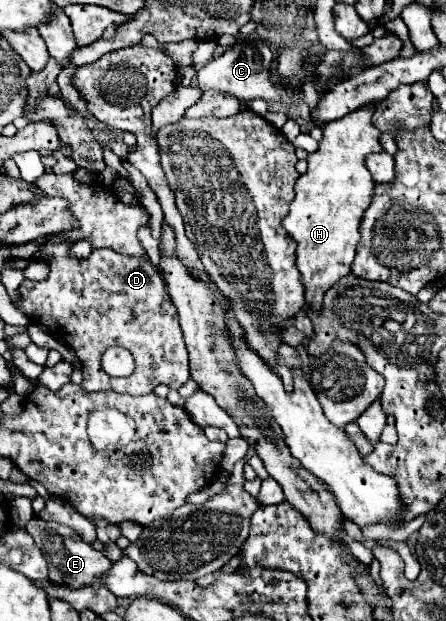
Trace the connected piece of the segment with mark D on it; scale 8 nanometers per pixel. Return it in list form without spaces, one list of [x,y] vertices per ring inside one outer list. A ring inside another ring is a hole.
[[[60,234],[50,236],[48,244],[40,244],[38,254],[42,258],[30,258],[30,260],[48,264],[50,274],[46,280],[24,280],[18,288],[20,300],[16,302],[16,308],[24,316],[28,316],[34,324],[44,326],[64,346],[70,346],[76,352],[76,356],[84,364],[82,388],[86,388],[88,392],[114,390],[114,392],[128,392],[130,396],[144,396],[152,392],[158,384],[166,384],[170,386],[170,390],[180,390],[190,380],[188,352],[178,324],[176,306],[172,304],[166,292],[166,284],[160,276],[160,270],[154,268],[148,256],[144,256],[144,260],[136,260],[134,256],[120,256],[118,252],[112,252],[108,248],[94,248],[88,258],[78,260],[70,256],[72,246],[74,242],[60,240]],[[110,346],[122,346],[132,352],[136,360],[132,376],[114,378],[100,368],[100,356]]]

